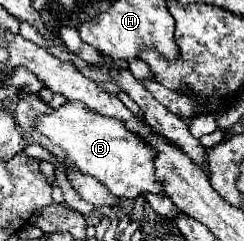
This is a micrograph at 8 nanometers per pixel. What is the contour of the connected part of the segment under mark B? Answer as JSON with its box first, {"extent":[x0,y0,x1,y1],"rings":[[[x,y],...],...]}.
{"extent":[34,103,162,199],"rings":[[[66,103],[50,115],[42,115],[34,125],[34,131],[60,145],[66,159],[74,163],[82,173],[96,177],[118,199],[136,199],[142,193],[162,193],[162,181],[154,175],[156,149],[146,139],[126,129],[122,119],[102,117],[84,103]]]}

